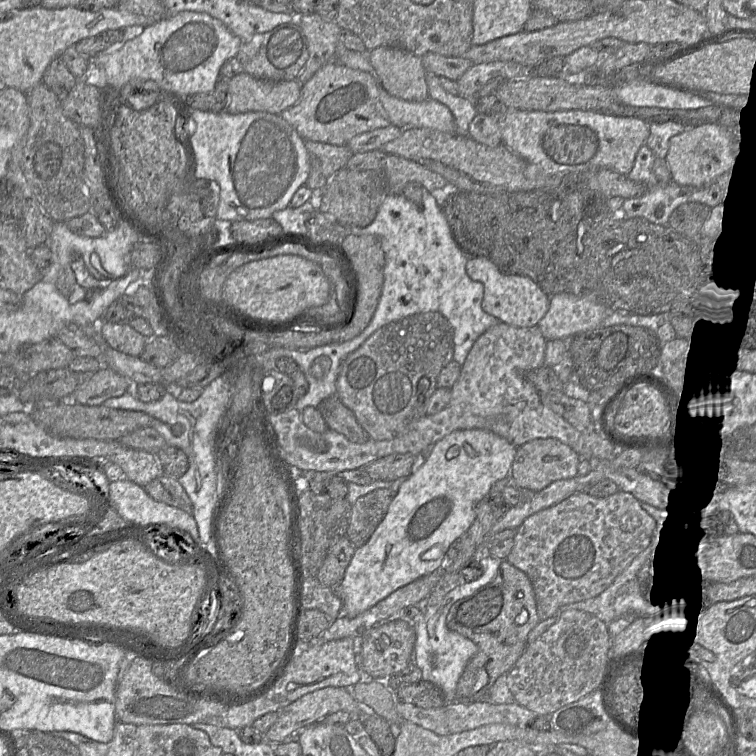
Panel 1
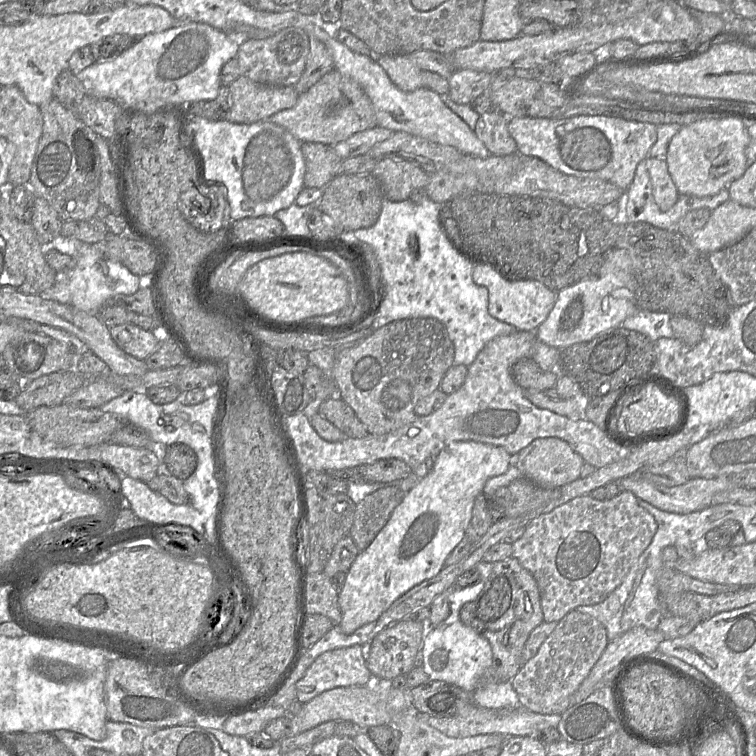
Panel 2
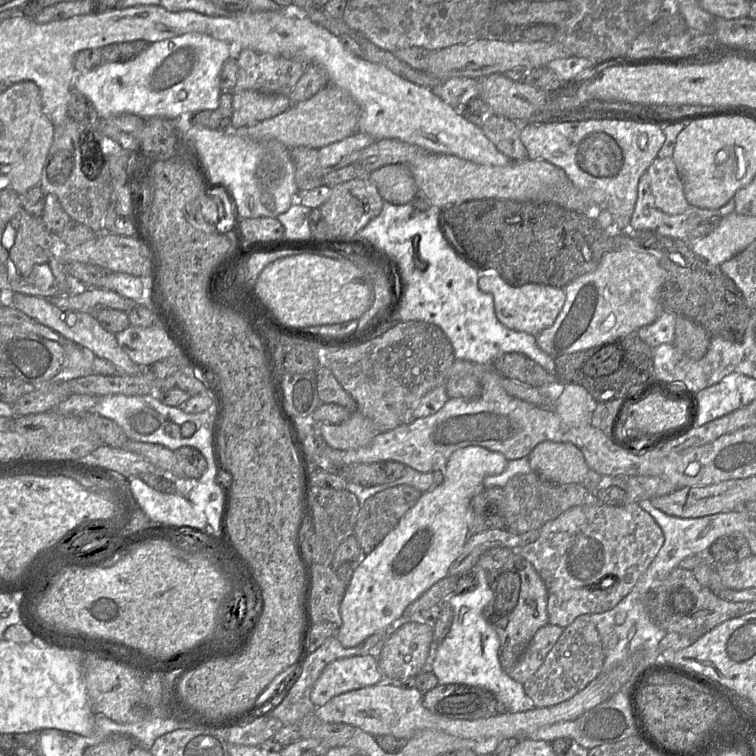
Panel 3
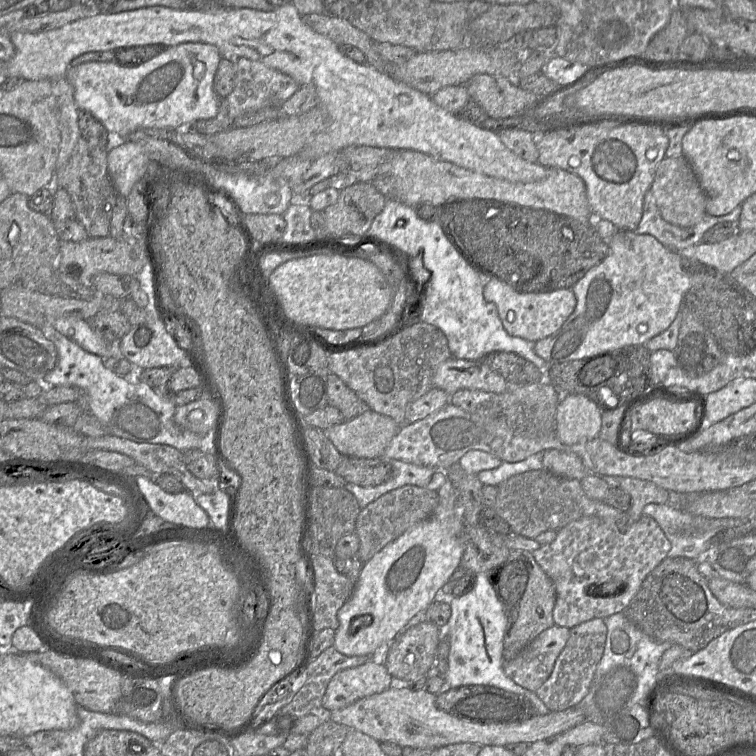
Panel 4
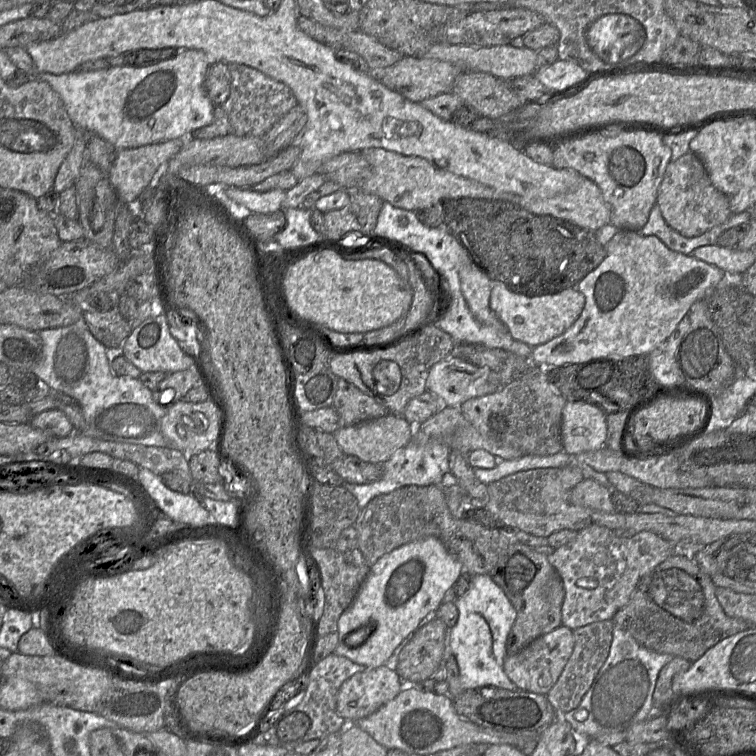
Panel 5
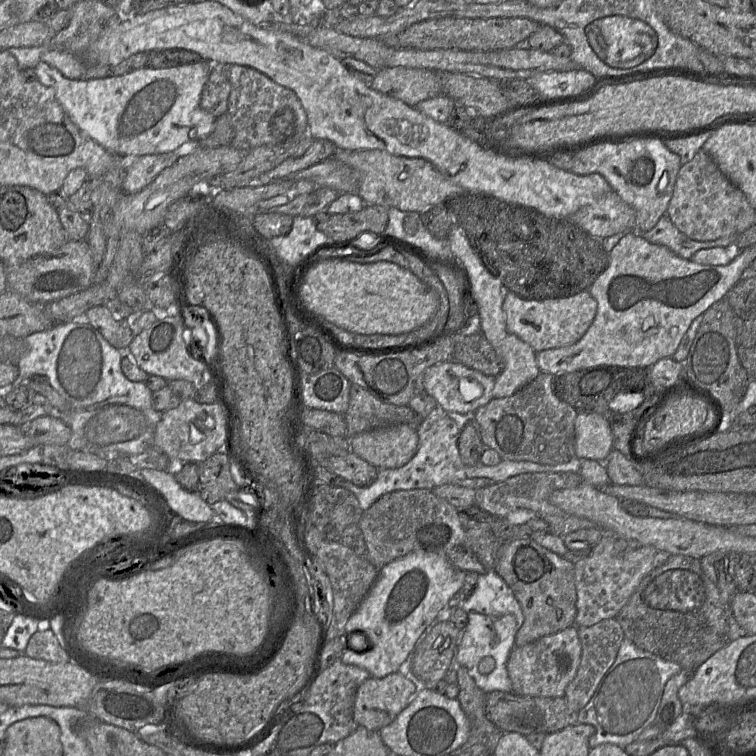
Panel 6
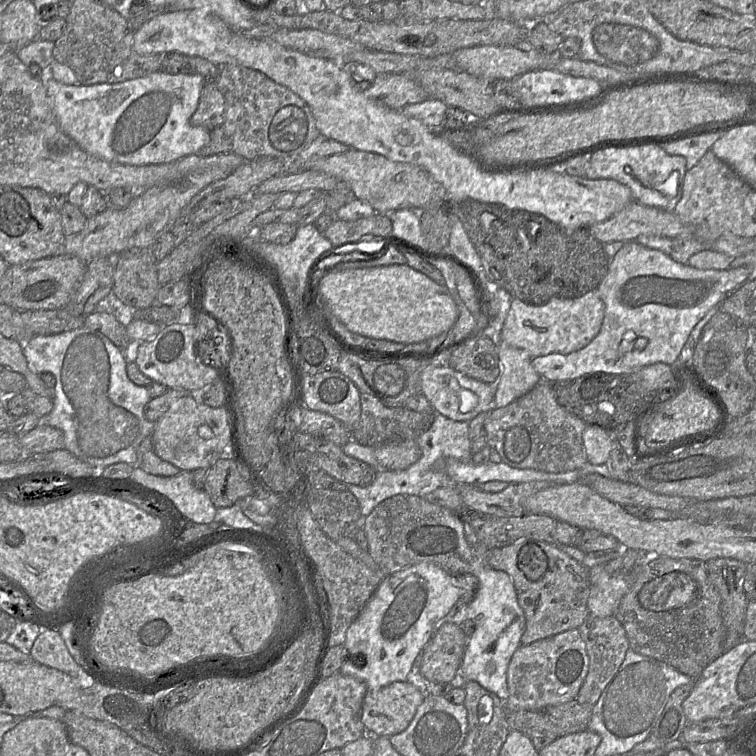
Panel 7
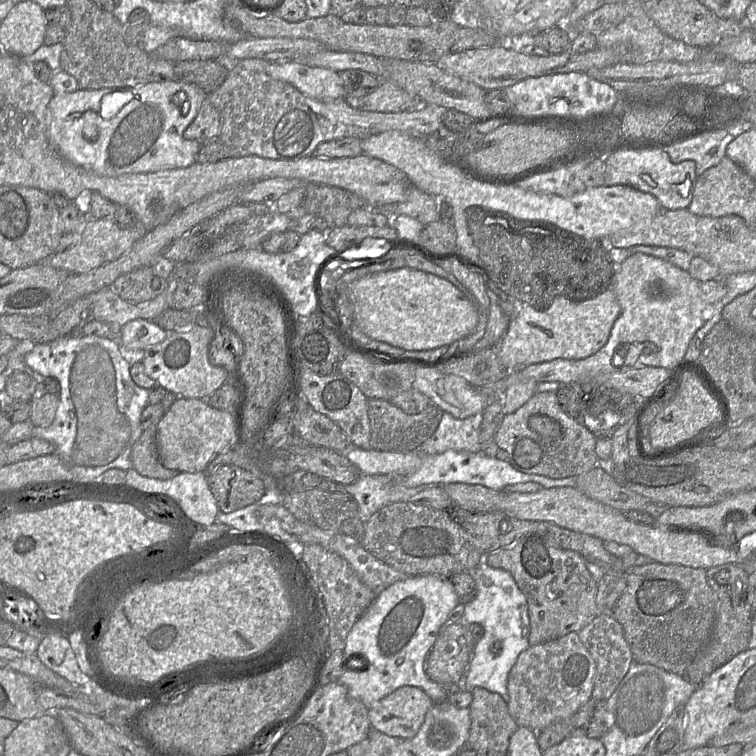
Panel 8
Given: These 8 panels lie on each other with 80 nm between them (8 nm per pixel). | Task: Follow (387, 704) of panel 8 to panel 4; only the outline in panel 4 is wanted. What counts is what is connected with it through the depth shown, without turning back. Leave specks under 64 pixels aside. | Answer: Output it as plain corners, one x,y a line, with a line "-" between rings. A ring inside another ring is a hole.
370,660
336,673
323,696
323,706
329,711
342,709
361,698
387,690
391,683
392,676
385,665

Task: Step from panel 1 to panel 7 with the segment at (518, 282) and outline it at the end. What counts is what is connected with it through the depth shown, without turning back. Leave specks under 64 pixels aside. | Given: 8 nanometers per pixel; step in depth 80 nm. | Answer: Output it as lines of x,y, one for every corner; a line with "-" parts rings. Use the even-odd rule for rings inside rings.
597,291
576,299
551,298
545,305
512,298
502,328
502,340
528,352
532,358
552,353
569,354
584,348
598,335
604,316
605,304

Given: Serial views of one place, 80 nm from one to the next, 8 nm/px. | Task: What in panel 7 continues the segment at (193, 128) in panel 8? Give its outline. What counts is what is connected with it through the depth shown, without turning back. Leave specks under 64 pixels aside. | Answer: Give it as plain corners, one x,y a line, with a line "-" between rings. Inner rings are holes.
206,80
200,94
198,107
190,117
190,123
211,131
223,124
225,112
226,101
216,86
215,80

